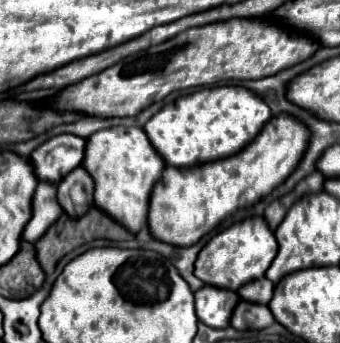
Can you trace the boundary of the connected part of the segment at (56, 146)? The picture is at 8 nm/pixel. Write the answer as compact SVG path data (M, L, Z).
M60 134L46 140L30 154L36 178L40 182L58 184L66 174L70 174L70 170L80 166L80 160L84 158L84 146L86 140L72 134Z

